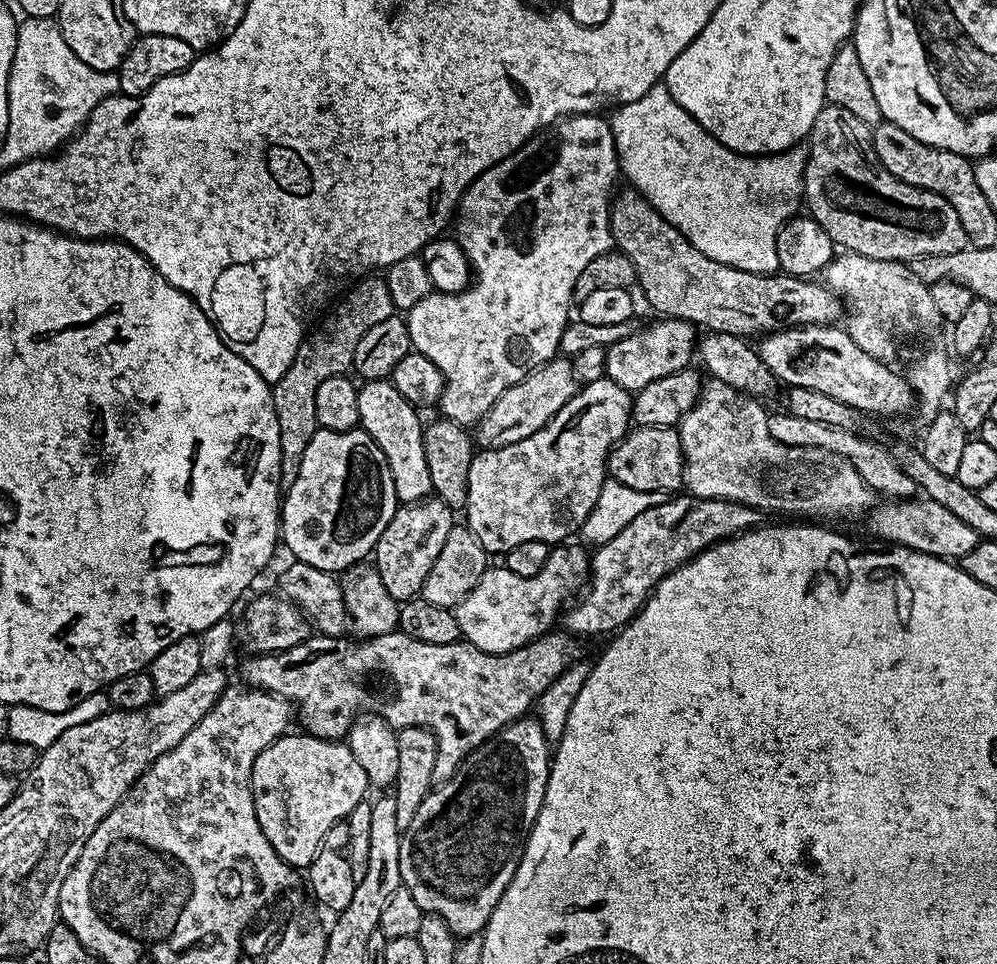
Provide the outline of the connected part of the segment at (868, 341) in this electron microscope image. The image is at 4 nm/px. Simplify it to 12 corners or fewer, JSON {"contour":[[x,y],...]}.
{"contour":[[833,255],[822,271],[866,354],[895,361],[941,327],[899,260]]}

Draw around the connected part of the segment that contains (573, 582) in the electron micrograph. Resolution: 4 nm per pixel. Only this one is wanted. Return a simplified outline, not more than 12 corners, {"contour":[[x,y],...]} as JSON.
{"contour":[[553,547],[530,578],[487,568],[454,609],[461,637],[497,656],[553,631],[590,576]]}

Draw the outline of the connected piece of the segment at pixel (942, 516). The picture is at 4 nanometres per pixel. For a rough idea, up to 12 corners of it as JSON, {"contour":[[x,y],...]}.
{"contour":[[927,498],[877,503],[877,541],[959,561],[981,541]]}

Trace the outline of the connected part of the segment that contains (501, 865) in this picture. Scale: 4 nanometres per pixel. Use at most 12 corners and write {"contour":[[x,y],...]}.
{"contour":[[515,720],[435,785],[401,885],[483,933],[544,805],[550,741]]}

